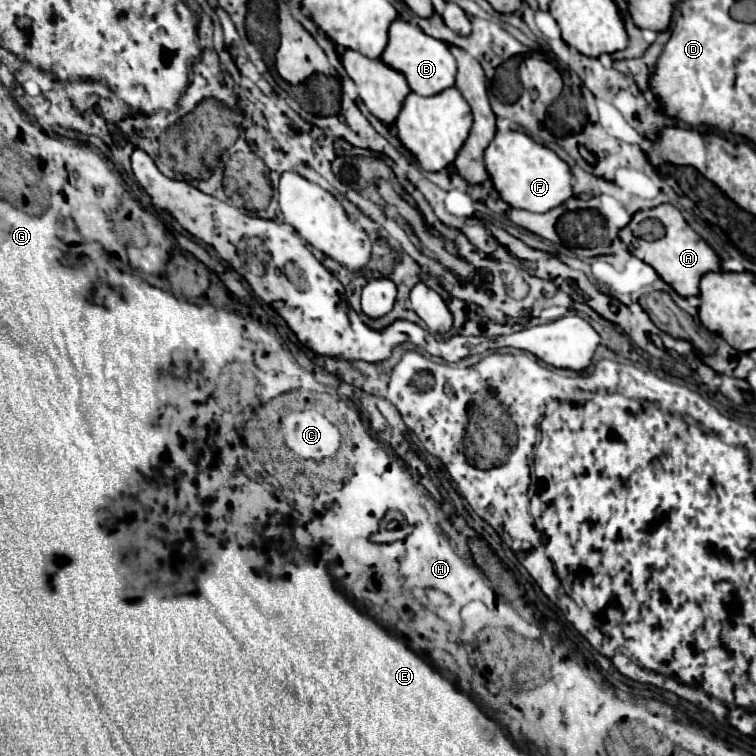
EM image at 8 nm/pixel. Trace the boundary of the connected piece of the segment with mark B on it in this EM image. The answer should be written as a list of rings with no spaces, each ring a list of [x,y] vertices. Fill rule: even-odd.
[[[396,18],[390,24],[388,46],[384,48],[380,60],[384,64],[388,64],[390,68],[398,70],[400,74],[404,74],[410,90],[420,94],[420,96],[434,96],[434,94],[454,86],[456,60],[452,58],[452,54],[448,50],[448,44],[424,34],[418,26],[412,26],[408,22],[400,20],[400,18]]]

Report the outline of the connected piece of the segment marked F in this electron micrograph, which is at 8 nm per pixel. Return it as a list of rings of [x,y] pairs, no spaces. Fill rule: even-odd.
[[[496,132],[494,140],[484,150],[484,164],[500,198],[528,212],[548,212],[572,196],[570,168],[550,148],[536,144],[524,132]]]

